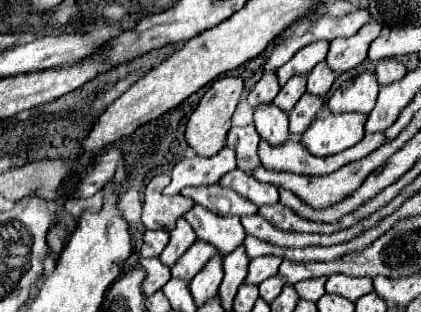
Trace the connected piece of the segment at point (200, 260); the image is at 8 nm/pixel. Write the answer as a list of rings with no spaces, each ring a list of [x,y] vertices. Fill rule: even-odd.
[[[197,240],[171,268],[173,278],[181,278],[181,280],[191,280],[207,262],[209,258],[213,258],[217,254],[215,246],[209,246],[207,242]]]

